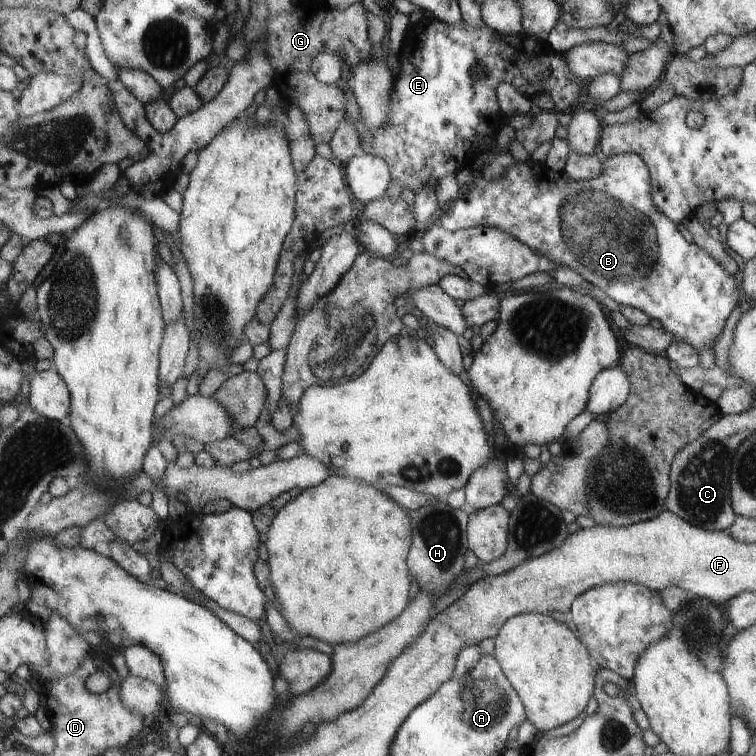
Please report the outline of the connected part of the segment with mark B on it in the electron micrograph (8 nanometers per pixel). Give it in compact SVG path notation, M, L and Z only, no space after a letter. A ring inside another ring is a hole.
M622 153L613 157L603 158L602 174L598 178L589 181L575 181L571 179L565 171L552 170L545 163L533 162L531 159L525 162L516 161L513 166L506 170L505 177L499 182L486 182L481 174L477 174L473 180L471 187L462 192L448 207L444 207L435 217L434 224L438 224L449 231L467 229L470 227L485 226L490 228L501 228L509 232L515 239L521 243L527 244L530 248L537 250L542 256L547 256L550 260L556 261L559 266L566 266L572 270L578 271L591 285L598 286L600 290L606 293L606 296L612 298L620 305L628 305L643 310L651 319L656 318L661 322L662 328L671 336L672 341L685 342L693 346L698 352L713 348L714 342L722 330L728 316L732 314L732 310L740 304L741 287L735 275L731 275L714 258L709 251L704 250L697 244L690 244L682 238L682 234L678 231L677 223L672 222L661 210L658 210L656 202L652 196L652 182L649 167L645 160L636 153Z

